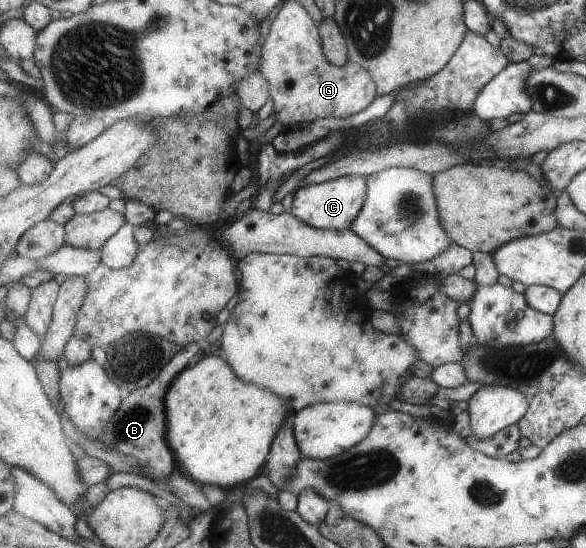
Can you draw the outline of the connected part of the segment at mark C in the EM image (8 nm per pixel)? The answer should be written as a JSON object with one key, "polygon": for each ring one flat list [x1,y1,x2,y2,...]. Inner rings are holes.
{"polygon":[[347,175,318,185,301,188,296,194,293,214,306,223,327,230,351,229,368,201,369,177]]}

